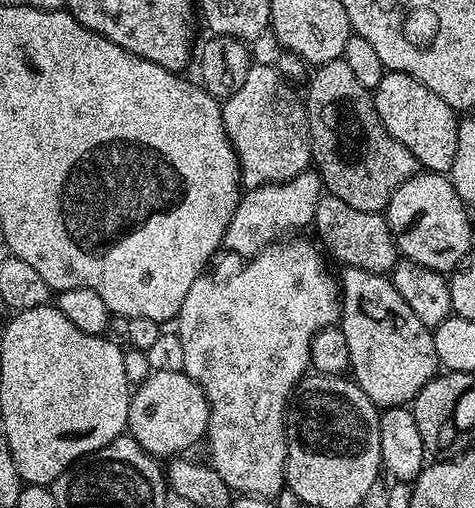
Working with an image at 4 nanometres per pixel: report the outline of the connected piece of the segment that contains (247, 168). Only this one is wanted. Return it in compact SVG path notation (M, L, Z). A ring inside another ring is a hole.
M254 61L243 79L243 88L221 102L223 128L237 153L245 190L289 182L310 169L309 117L302 95L296 94L293 86L276 65Z

